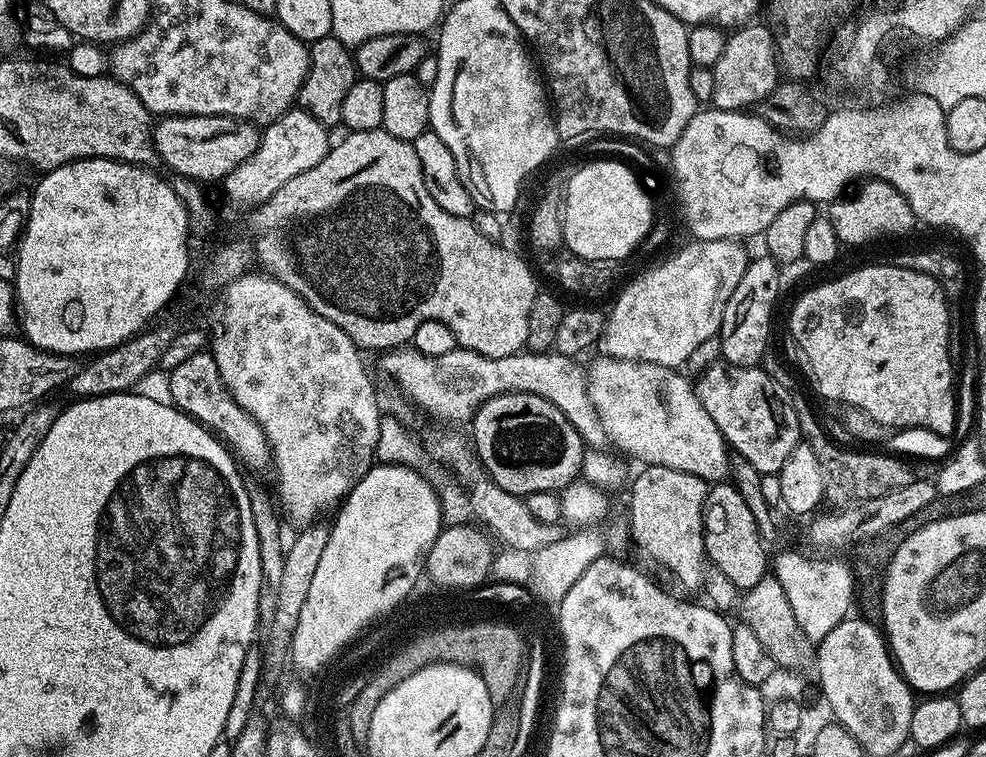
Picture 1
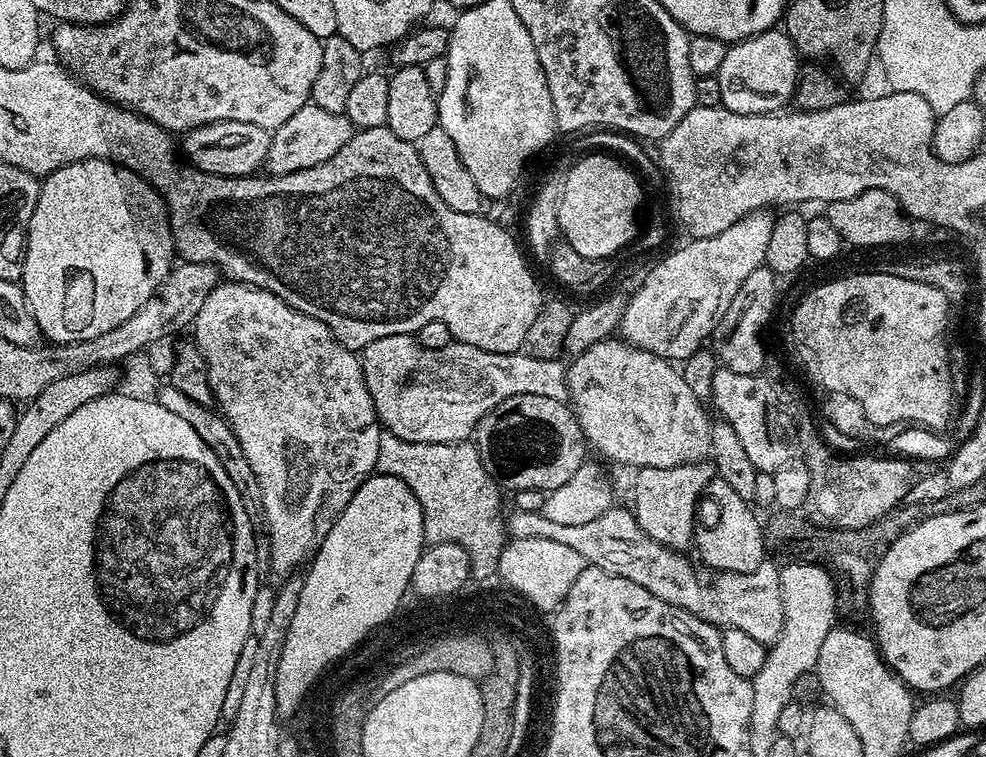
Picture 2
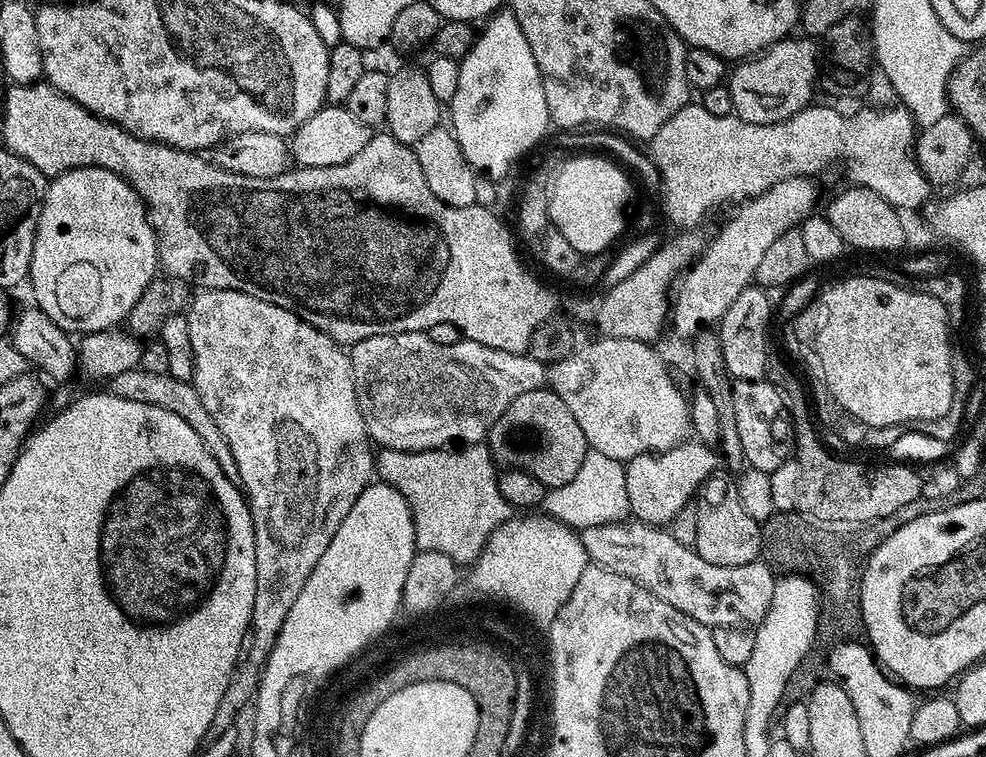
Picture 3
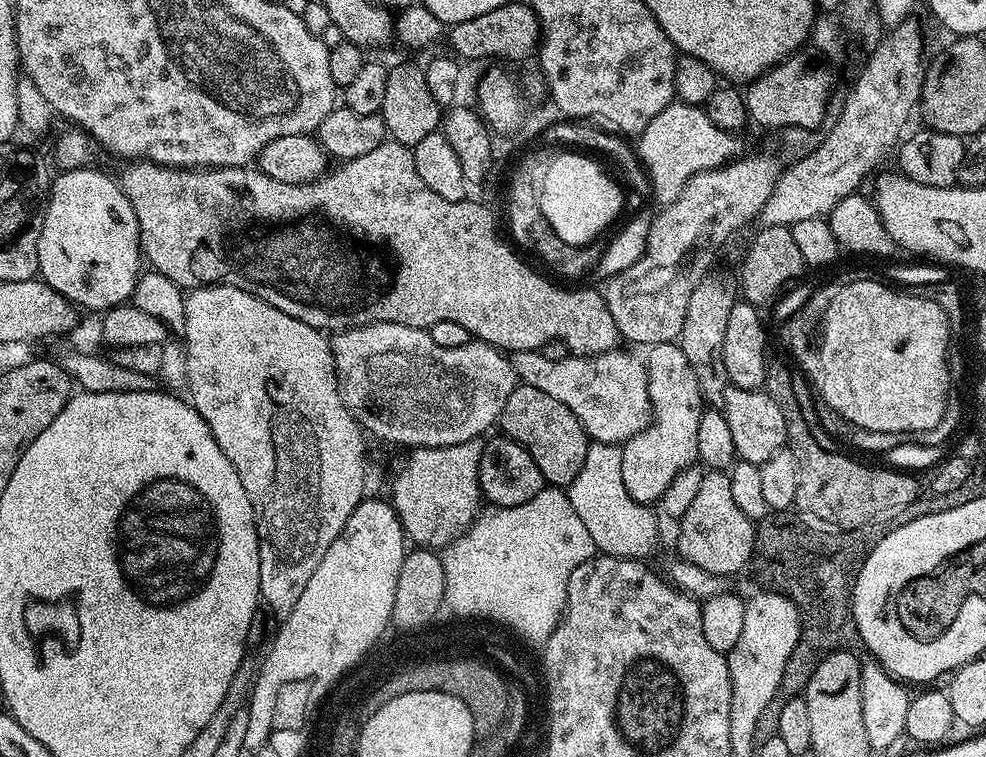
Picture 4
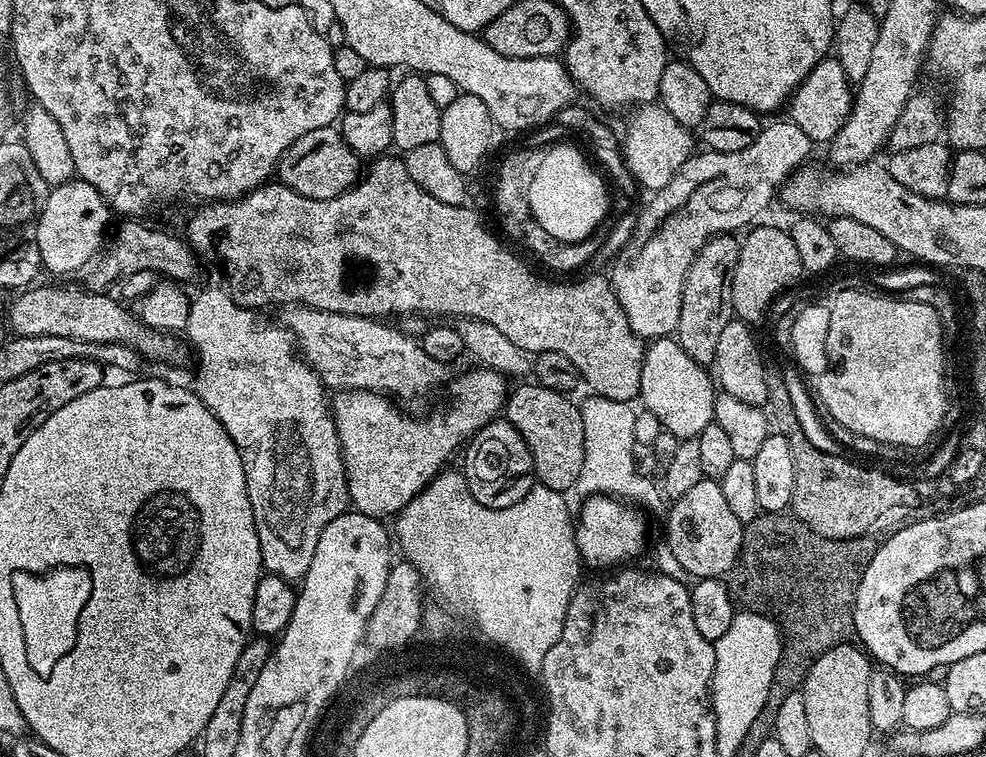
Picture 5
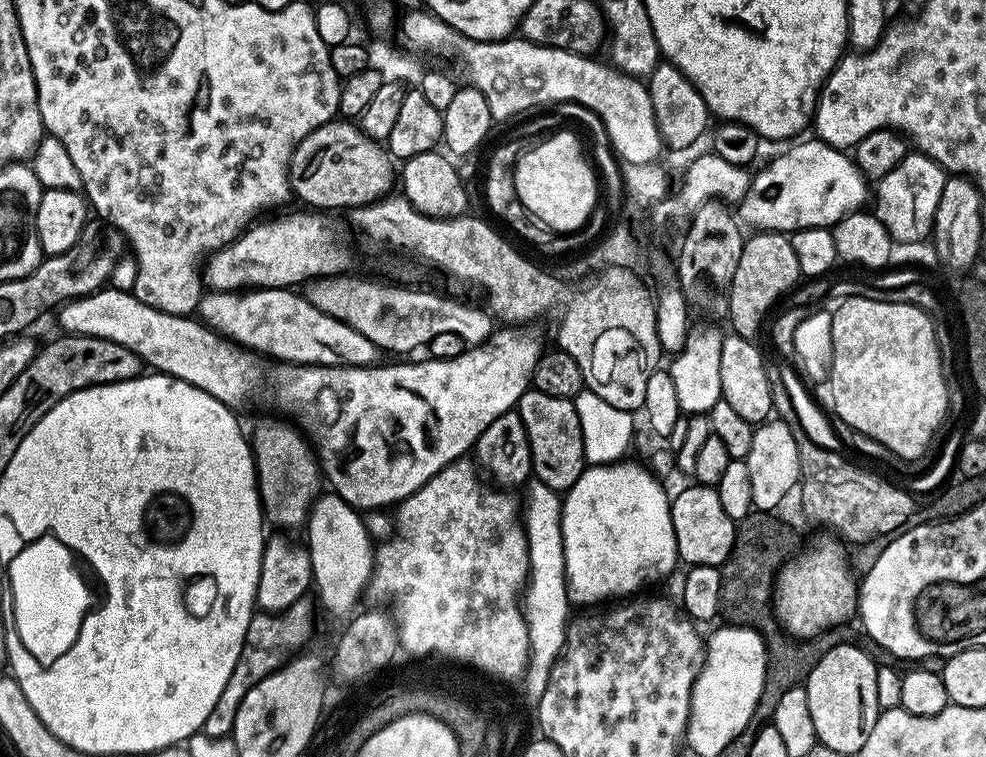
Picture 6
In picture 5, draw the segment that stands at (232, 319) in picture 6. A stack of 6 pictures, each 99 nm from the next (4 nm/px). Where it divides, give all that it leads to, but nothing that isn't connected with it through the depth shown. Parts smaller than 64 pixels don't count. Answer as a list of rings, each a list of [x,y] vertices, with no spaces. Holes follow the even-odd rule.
[[[292,306],[287,309],[286,327],[292,333],[293,341],[301,356],[307,360],[320,379],[332,390],[358,390],[366,388],[370,392],[378,392],[389,398],[401,396],[404,400],[412,400],[415,396],[424,396],[432,392],[444,379],[449,379],[449,365],[440,360],[430,358],[426,350],[422,350],[419,339],[407,331],[399,332],[390,328],[389,323],[366,316],[347,316],[326,310],[314,310],[303,306]]]

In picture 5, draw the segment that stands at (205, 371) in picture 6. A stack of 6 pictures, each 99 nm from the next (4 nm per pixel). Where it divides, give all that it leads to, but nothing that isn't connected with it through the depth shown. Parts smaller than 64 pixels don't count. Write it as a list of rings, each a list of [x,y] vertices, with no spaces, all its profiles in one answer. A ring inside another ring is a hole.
[[[48,284],[45,288],[29,287],[21,291],[20,296],[12,304],[12,309],[8,312],[8,324],[11,330],[18,336],[37,336],[38,334],[58,334],[58,338],[78,338],[82,342],[122,342],[134,346],[134,350],[140,352],[141,357],[147,361],[150,360],[168,360],[176,352],[175,335],[167,332],[159,332],[156,328],[146,326],[136,317],[135,311],[131,307],[125,306],[119,299],[111,300],[110,297],[104,296],[103,291],[87,290],[83,292],[80,288],[55,288],[54,285]],[[476,366],[476,369],[473,372],[468,372],[457,378],[456,381],[453,379],[451,381],[452,384],[452,408],[448,408],[445,412],[436,412],[433,416],[424,416],[421,420],[415,420],[412,416],[407,416],[404,412],[399,412],[398,409],[395,408],[393,401],[389,399],[389,397],[378,393],[378,392],[370,392],[366,388],[359,388],[358,390],[350,390],[349,392],[340,390],[335,393],[331,397],[330,403],[332,406],[332,417],[334,418],[334,422],[336,423],[336,429],[338,430],[338,438],[340,439],[340,449],[342,450],[342,458],[344,459],[344,469],[346,470],[346,482],[348,483],[348,498],[351,504],[351,507],[355,509],[355,511],[361,512],[362,514],[366,514],[367,516],[373,516],[374,519],[383,521],[385,519],[384,516],[389,516],[389,518],[395,518],[399,515],[400,511],[407,506],[411,500],[418,495],[431,481],[435,478],[442,469],[447,465],[448,459],[451,458],[452,455],[456,452],[456,447],[463,445],[465,441],[469,438],[476,435],[477,432],[480,431],[482,426],[486,426],[490,421],[494,419],[497,415],[496,412],[505,407],[506,397],[510,391],[509,381],[506,379],[505,373],[496,372],[493,368],[486,368],[483,366]]]

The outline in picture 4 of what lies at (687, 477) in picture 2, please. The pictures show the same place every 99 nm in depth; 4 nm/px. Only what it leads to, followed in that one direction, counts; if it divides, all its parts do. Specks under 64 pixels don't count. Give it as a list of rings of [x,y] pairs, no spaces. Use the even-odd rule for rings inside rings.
[[[673,342],[670,344],[653,344],[647,349],[646,367],[648,369],[648,389],[650,390],[650,400],[652,402],[652,413],[654,422],[649,424],[646,430],[642,430],[634,438],[625,440],[622,445],[622,486],[626,486],[626,490],[630,494],[630,498],[634,498],[640,504],[647,504],[649,506],[655,505],[655,500],[660,500],[672,488],[672,483],[676,480],[676,475],[679,472],[684,472],[693,463],[698,460],[698,422],[704,417],[706,405],[704,403],[704,396],[698,390],[698,378],[694,378],[694,370],[690,370],[690,362],[686,362],[686,354],[682,354],[679,343]]]

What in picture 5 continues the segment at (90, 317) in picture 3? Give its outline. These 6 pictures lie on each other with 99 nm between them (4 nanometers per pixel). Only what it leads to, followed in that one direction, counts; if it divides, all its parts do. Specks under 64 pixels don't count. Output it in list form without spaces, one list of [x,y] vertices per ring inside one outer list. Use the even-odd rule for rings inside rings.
[[[73,178],[65,184],[55,185],[46,198],[46,206],[42,206],[40,217],[36,219],[38,226],[38,254],[40,263],[58,275],[76,272],[97,259],[106,240],[110,209],[108,203],[85,180]]]

